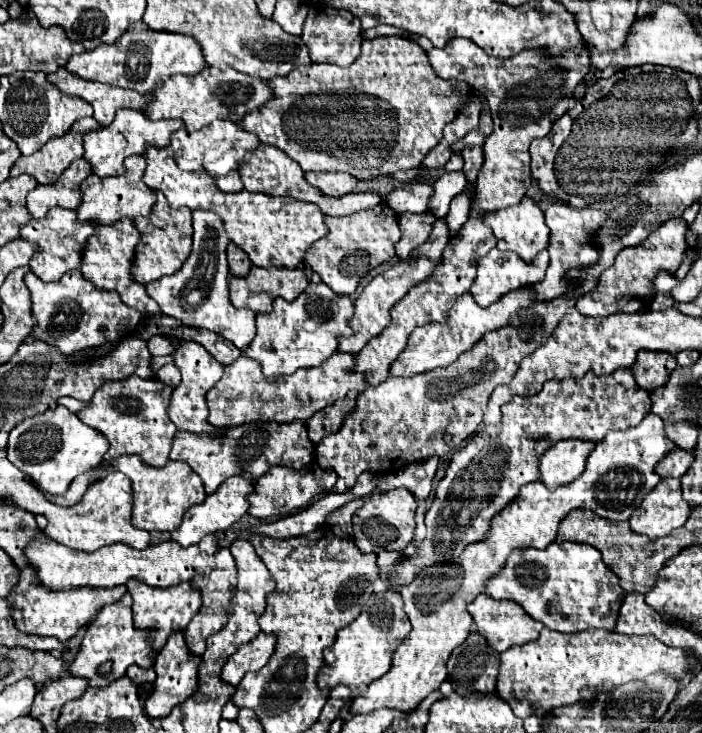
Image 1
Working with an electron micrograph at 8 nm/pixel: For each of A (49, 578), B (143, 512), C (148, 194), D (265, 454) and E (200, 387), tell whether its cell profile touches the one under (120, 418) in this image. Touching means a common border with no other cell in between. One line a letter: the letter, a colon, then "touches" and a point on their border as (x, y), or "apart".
A: apart
B: touches (140, 458)
C: apart
D: touches (171, 445)
E: touches (166, 411)

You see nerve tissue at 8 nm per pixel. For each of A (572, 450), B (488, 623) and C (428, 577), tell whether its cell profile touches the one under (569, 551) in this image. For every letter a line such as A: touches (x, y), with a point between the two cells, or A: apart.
A: apart
B: touches (519, 607)
C: touches (509, 556)

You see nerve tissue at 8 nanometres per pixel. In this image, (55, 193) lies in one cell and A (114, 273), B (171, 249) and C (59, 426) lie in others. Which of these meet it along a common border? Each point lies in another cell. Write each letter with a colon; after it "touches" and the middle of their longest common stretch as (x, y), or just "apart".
A: apart
B: apart
C: apart

